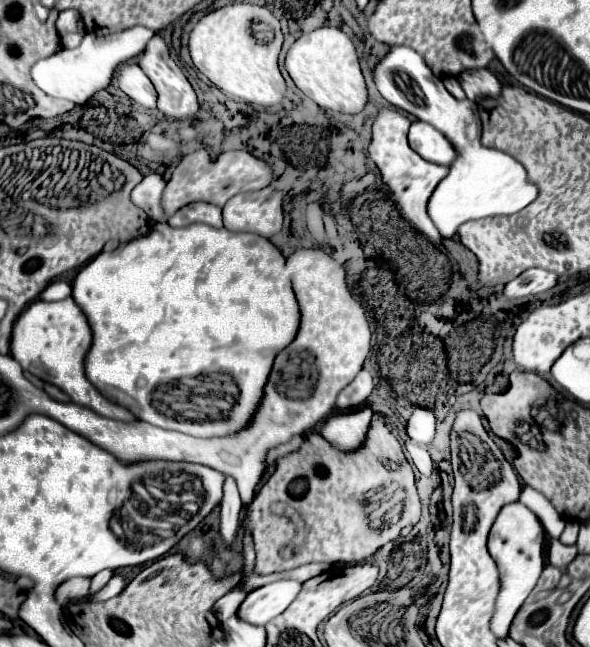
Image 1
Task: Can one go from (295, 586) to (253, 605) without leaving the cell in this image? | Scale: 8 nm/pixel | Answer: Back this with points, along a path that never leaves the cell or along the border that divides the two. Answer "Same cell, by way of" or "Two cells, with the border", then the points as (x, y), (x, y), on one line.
Same cell, by way of (273, 595)

